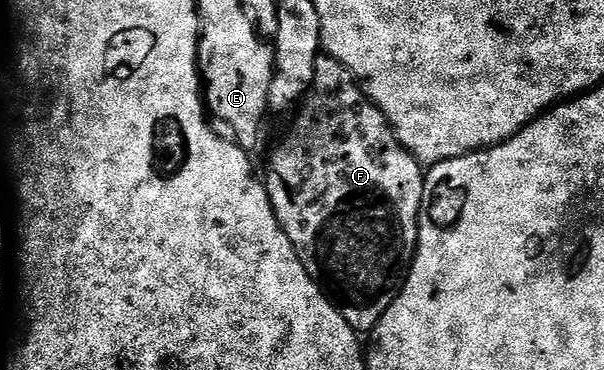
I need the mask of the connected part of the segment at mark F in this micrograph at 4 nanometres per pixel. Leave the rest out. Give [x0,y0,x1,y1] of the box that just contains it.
[266,55,425,334]

